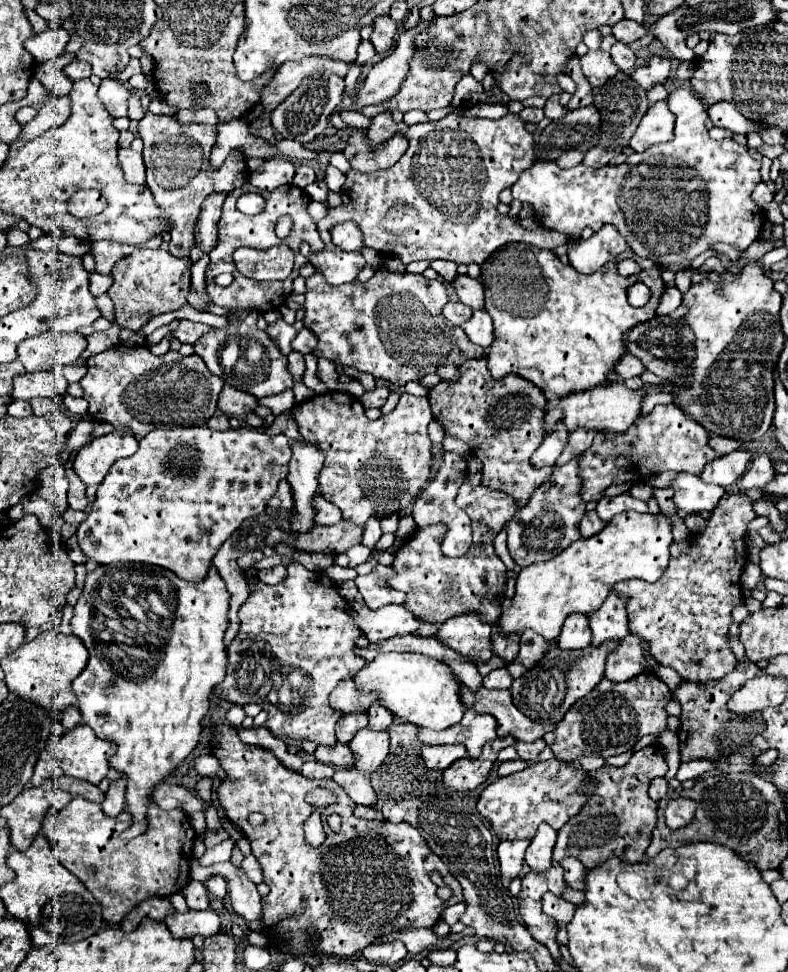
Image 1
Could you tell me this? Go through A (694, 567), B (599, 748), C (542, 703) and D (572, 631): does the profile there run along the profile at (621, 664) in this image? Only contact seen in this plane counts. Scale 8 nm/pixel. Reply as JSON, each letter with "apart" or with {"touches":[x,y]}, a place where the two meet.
{"A":{"touches":[637,635]},"B":{"touches":[627,679]},"C":{"touches":[607,657]},"D":"apart"}

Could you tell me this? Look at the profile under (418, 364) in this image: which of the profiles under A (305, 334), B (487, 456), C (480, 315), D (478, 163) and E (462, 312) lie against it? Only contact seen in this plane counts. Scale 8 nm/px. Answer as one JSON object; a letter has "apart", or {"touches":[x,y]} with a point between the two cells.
{"A":{"touches":[315,336]},"B":{"touches":[471,359]},"C":{"touches":[470,338]},"D":{"touches":[331,283]},"E":{"touches":[445,317]}}

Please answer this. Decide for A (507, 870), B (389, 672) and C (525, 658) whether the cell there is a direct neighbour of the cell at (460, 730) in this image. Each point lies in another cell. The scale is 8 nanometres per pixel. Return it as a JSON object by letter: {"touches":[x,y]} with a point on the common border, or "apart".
{"A":"apart","B":{"touches":[448,726]},"C":"apart"}

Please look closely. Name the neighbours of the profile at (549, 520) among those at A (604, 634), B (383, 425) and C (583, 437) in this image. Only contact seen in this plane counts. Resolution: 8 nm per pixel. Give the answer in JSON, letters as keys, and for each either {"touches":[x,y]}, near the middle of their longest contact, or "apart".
{"A":"apart","B":"apart","C":{"touches":[567,461]}}

